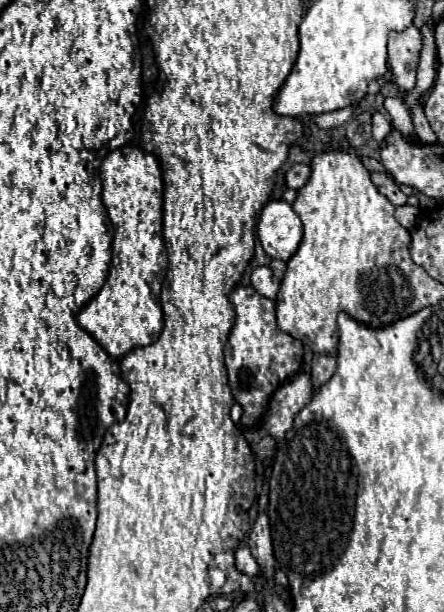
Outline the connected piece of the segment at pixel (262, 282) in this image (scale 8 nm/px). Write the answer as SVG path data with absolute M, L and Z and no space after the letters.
M257 267L251 275L251 285L255 287L255 291L259 291L263 297L275 299L277 291L279 291L279 281L273 277L269 267Z

